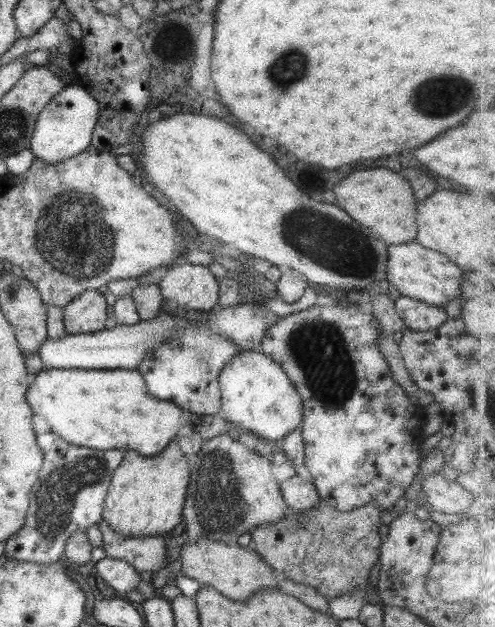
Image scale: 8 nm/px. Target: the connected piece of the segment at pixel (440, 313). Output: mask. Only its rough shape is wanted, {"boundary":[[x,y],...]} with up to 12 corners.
{"boundary":[[398,297],[398,316],[418,332],[438,328],[452,309]]}

